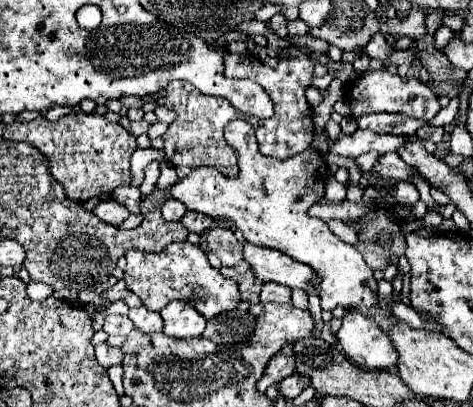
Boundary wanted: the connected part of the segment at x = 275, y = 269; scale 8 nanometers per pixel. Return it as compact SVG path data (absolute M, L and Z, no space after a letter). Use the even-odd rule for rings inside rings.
M245 244L245 260L251 264L255 276L263 282L277 282L289 288L301 288L309 294L309 312L315 320L315 330L313 336L321 336L321 300L319 300L319 290L317 290L317 280L319 276L313 272L311 266L305 266L297 260L293 260L287 254L281 254L279 250L271 248L261 248L255 244Z

